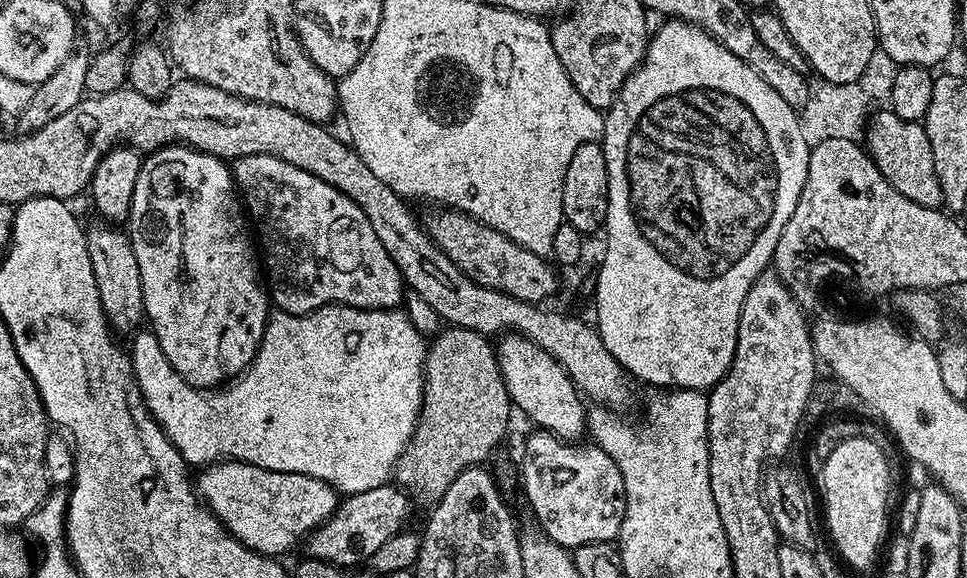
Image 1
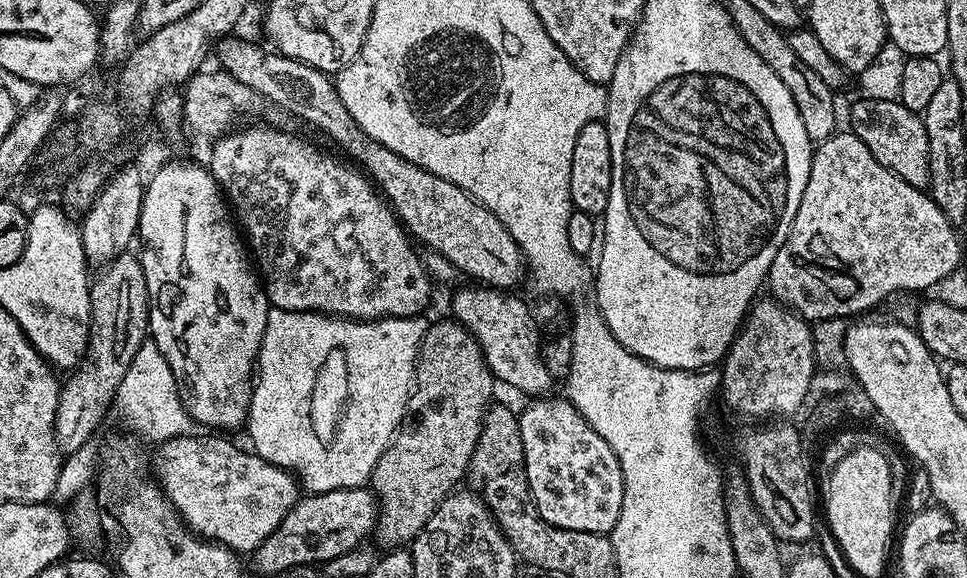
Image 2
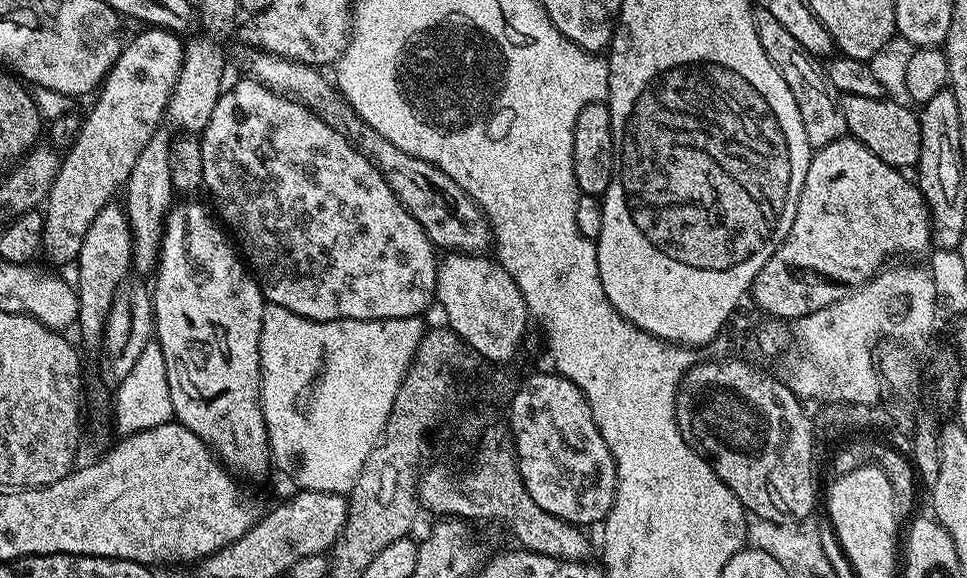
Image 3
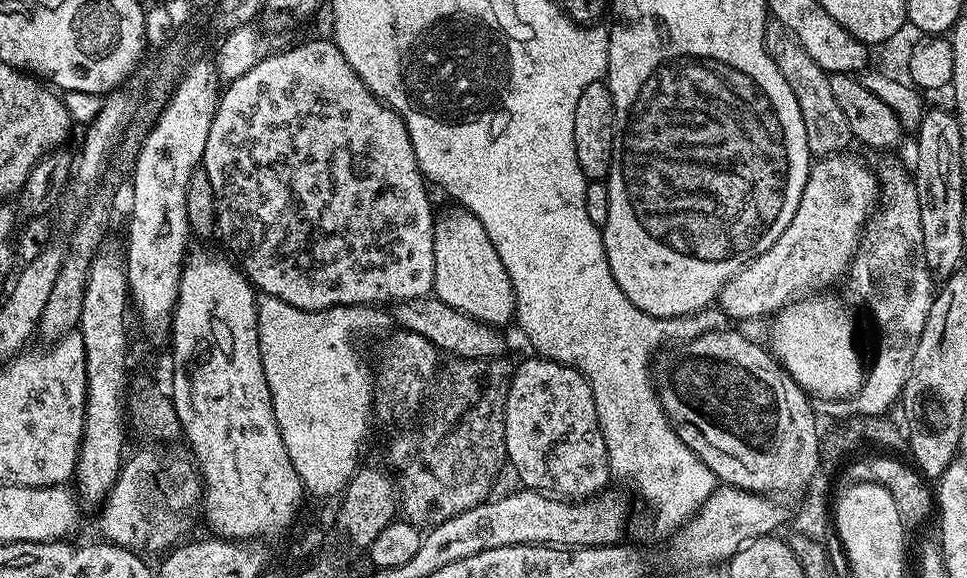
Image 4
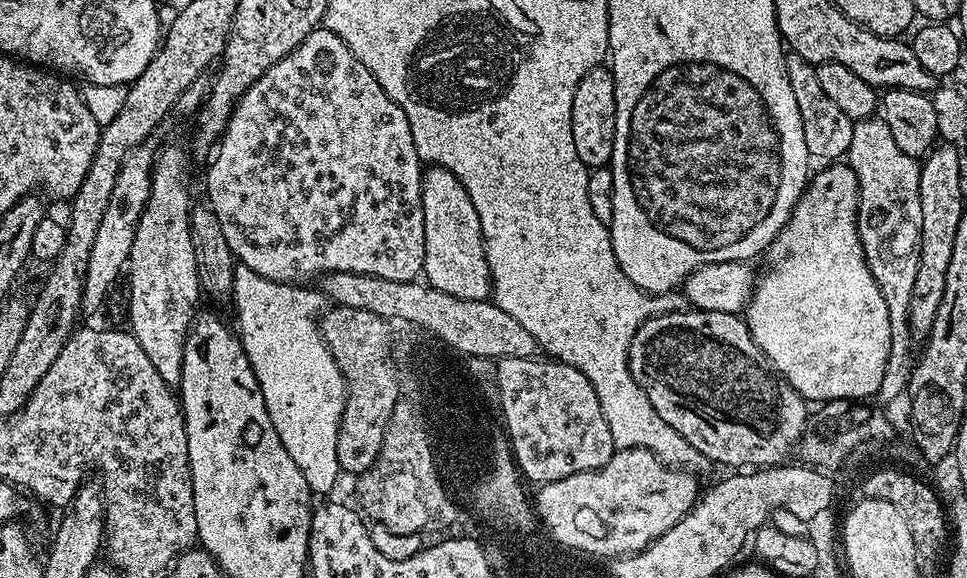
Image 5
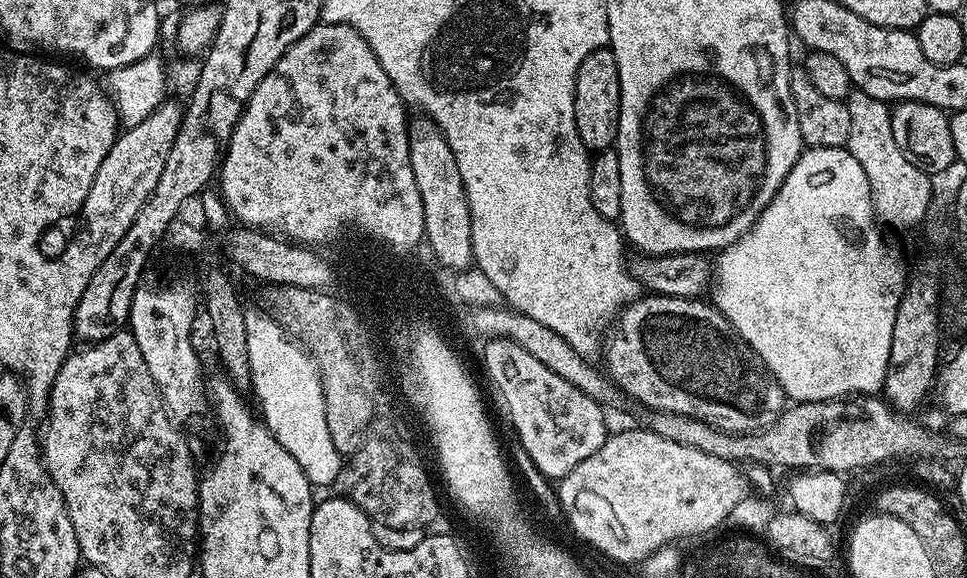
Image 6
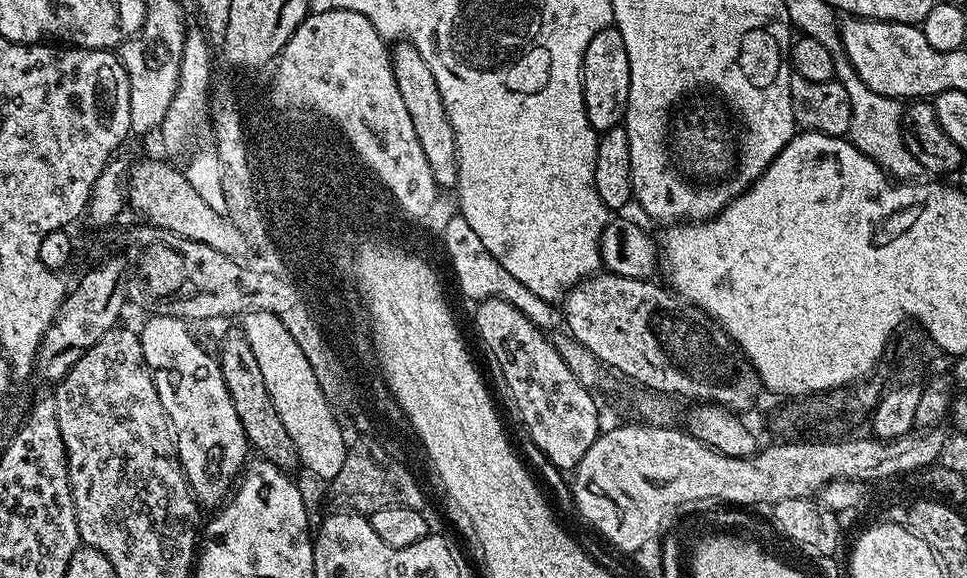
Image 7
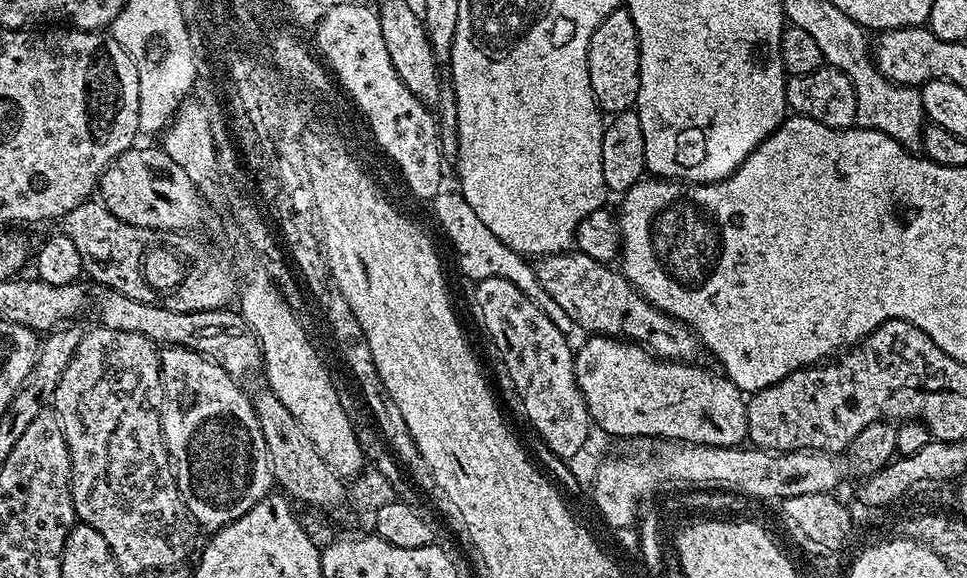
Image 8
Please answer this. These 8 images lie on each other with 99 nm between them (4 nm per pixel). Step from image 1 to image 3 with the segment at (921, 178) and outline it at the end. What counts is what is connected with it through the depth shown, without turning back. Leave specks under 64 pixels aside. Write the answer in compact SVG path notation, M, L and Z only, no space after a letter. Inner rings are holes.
M858 94L840 96L840 109L842 114L846 114L846 126L851 139L862 142L882 162L886 162L892 168L901 170L915 169L920 163L920 117L909 106L899 105L891 98L879 100L878 98L862 98Z

